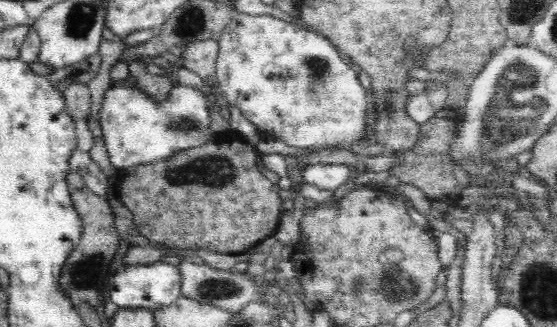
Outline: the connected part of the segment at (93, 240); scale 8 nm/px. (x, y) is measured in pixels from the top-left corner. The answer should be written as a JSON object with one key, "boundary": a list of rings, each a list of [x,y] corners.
{"boundary":[[[84,187],[74,191],[71,199],[76,212],[79,214],[83,229],[80,240],[76,243],[75,250],[68,256],[63,265],[62,274],[59,278],[59,286],[66,291],[67,297],[75,305],[87,302],[92,308],[98,308],[98,304],[107,300],[107,283],[111,274],[102,274],[110,270],[110,262],[116,262],[116,250],[119,248],[120,237],[114,228],[114,216],[106,200],[98,198],[90,189]]]}

